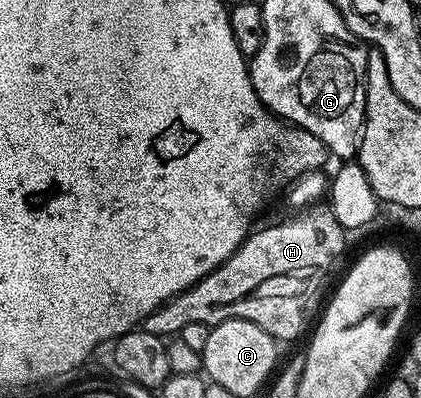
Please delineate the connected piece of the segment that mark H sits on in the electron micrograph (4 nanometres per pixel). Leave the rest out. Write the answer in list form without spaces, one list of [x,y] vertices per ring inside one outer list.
[[[314,205],[298,214],[301,215],[290,222],[277,222],[274,226],[263,227],[262,230],[254,229],[239,249],[230,258],[223,260],[223,264],[219,264],[219,268],[155,308],[155,312],[151,312],[141,321],[140,329],[168,339],[170,336],[180,335],[187,324],[207,324],[212,328],[227,320],[247,320],[251,324],[259,324],[259,328],[263,328],[263,332],[270,334],[278,343],[295,341],[305,330],[305,314],[301,311],[305,302],[301,298],[307,297],[324,280],[333,261],[344,252],[347,237],[346,229],[324,205]]]

